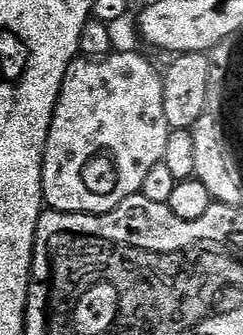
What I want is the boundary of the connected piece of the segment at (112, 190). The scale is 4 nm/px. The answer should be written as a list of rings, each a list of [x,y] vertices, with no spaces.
[[[112,51],[111,55],[105,56],[101,60],[76,58],[65,74],[63,85],[61,86],[61,94],[57,98],[51,129],[47,135],[47,145],[43,151],[43,199],[48,209],[56,212],[88,212],[90,216],[100,216],[106,212],[112,212],[117,205],[125,202],[125,198],[140,195],[149,170],[153,170],[153,166],[163,163],[165,146],[169,143],[169,134],[173,131],[165,118],[163,72],[160,69],[155,69],[139,52],[119,51]]]

